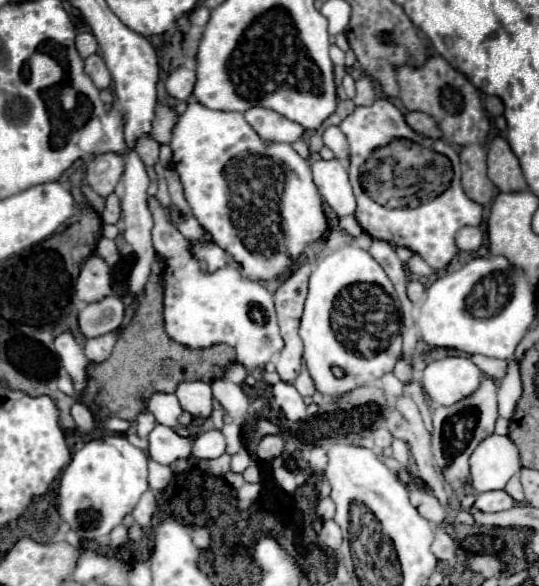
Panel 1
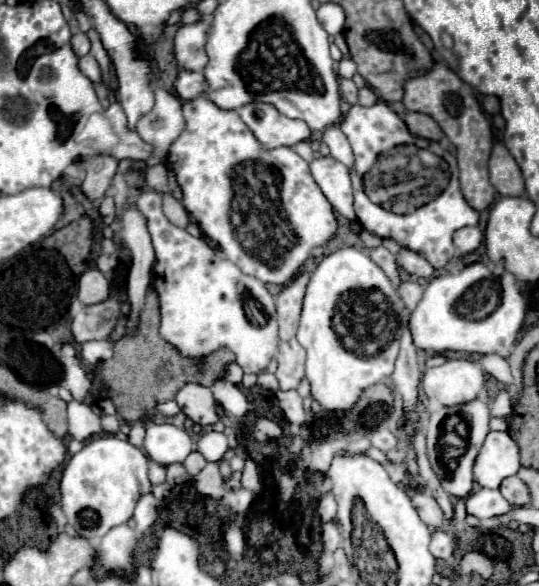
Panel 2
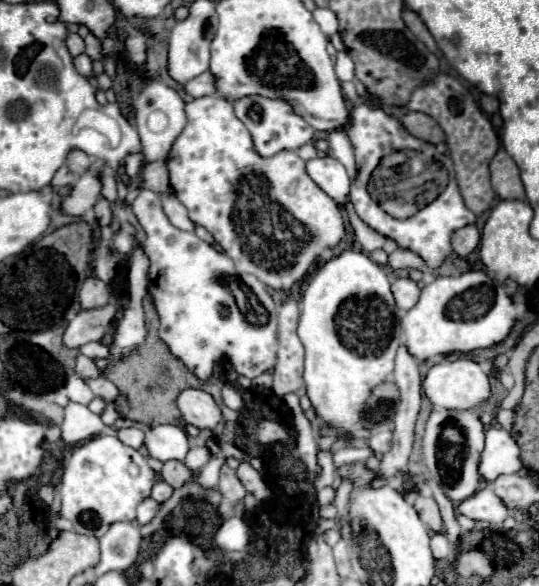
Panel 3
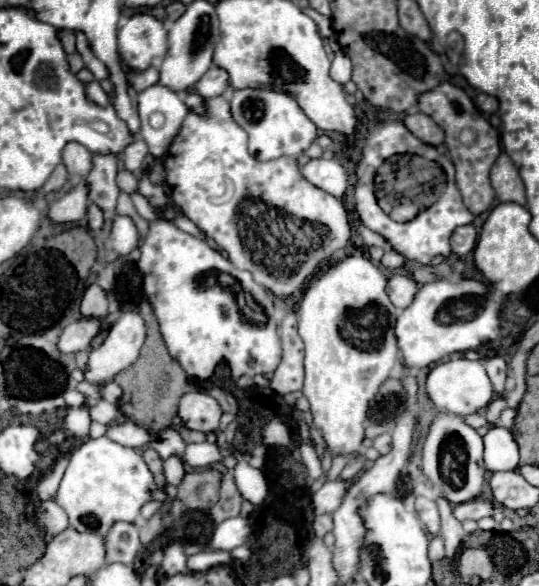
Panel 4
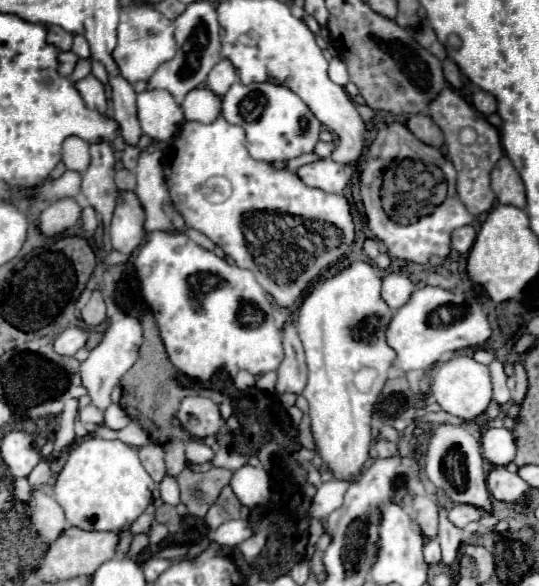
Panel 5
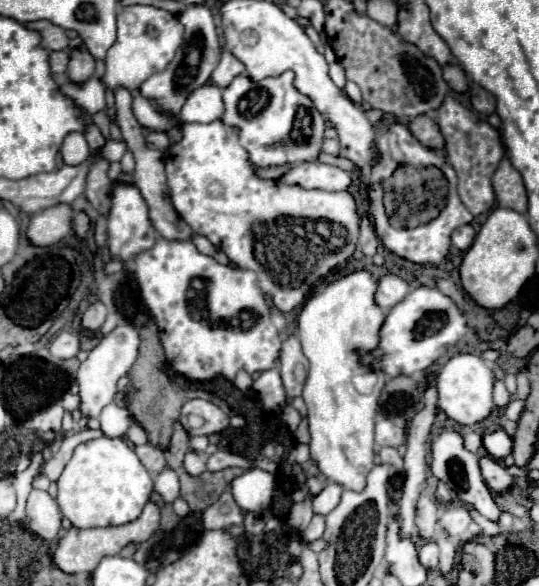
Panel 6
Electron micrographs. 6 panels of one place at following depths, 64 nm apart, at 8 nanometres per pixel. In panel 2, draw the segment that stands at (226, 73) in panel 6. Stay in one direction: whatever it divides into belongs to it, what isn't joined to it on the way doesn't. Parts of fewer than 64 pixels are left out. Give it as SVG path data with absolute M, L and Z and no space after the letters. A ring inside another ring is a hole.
M178 72L174 80L174 90L182 100L192 100L204 94L206 82L200 72Z

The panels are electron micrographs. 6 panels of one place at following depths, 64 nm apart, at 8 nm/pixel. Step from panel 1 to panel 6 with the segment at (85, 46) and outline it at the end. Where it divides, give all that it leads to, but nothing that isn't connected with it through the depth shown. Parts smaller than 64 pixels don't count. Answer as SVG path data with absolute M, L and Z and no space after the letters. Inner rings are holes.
M38 20L26 24L32 30L38 30L42 34L42 46L46 50L66 50L70 44L70 38L66 36L66 30L48 22L48 20Z

